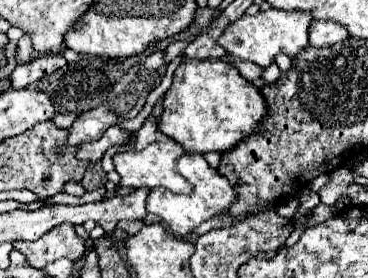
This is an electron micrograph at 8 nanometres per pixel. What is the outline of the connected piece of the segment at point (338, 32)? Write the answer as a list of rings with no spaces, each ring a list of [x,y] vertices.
[[[312,20],[310,28],[308,28],[308,36],[310,36],[310,44],[312,46],[332,46],[338,42],[344,42],[348,38],[348,32],[344,26],[336,24],[336,22],[318,22]]]

